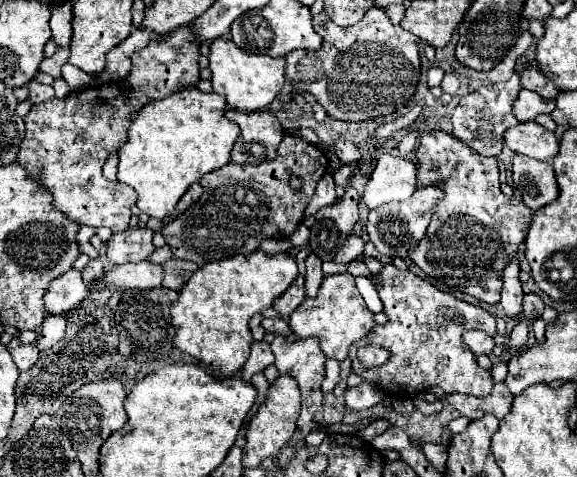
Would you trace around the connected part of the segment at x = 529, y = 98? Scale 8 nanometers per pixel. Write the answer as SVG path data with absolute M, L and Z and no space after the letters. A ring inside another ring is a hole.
M520 89L518 97L516 97L516 103L512 105L512 111L514 111L518 121L532 121L540 113L552 113L554 107L556 107L554 101L542 99L536 91Z

